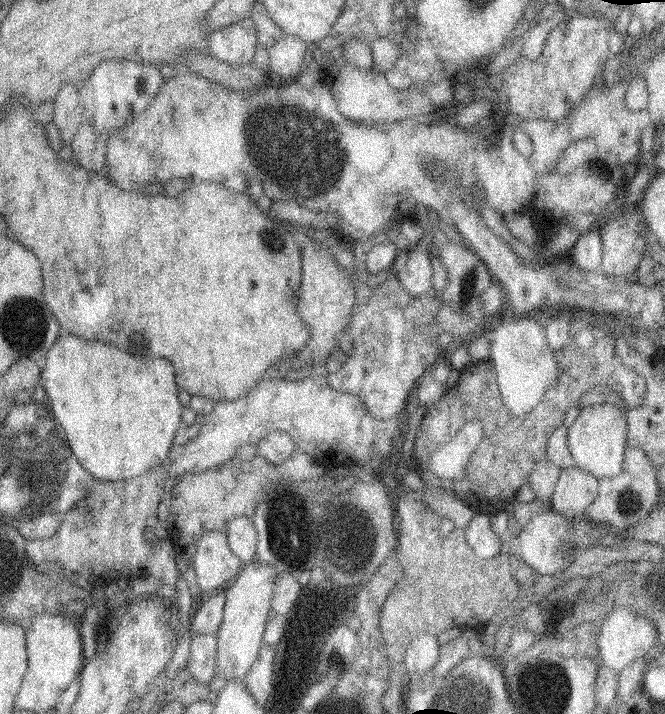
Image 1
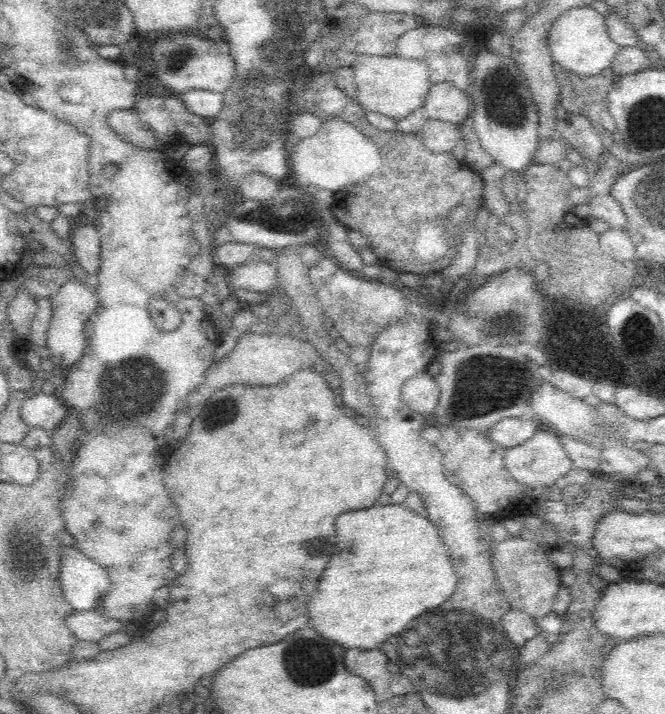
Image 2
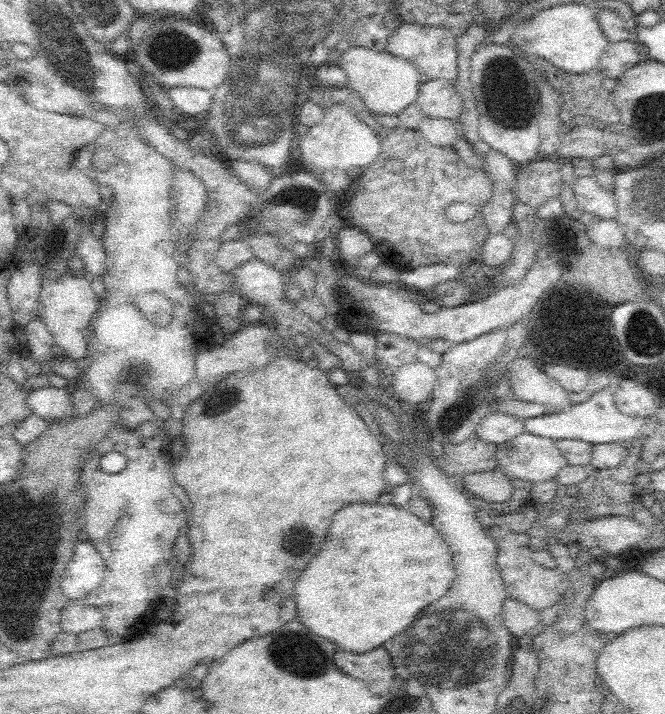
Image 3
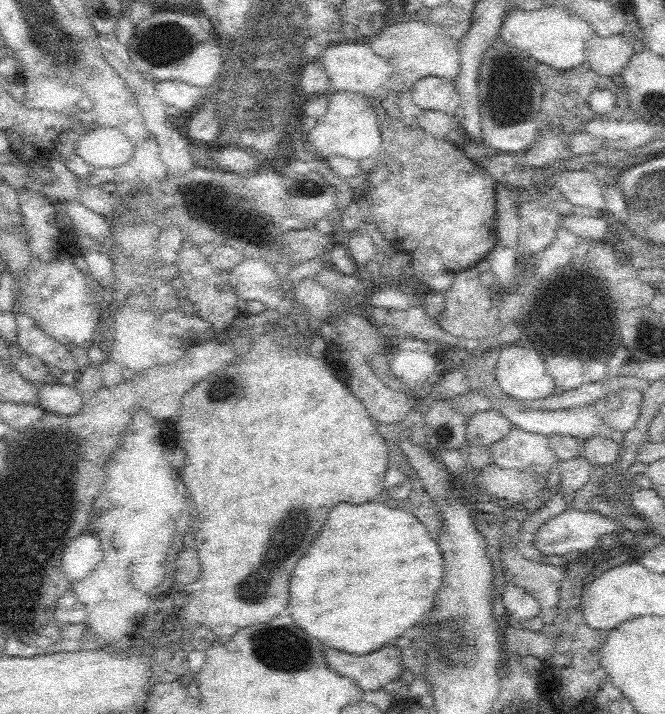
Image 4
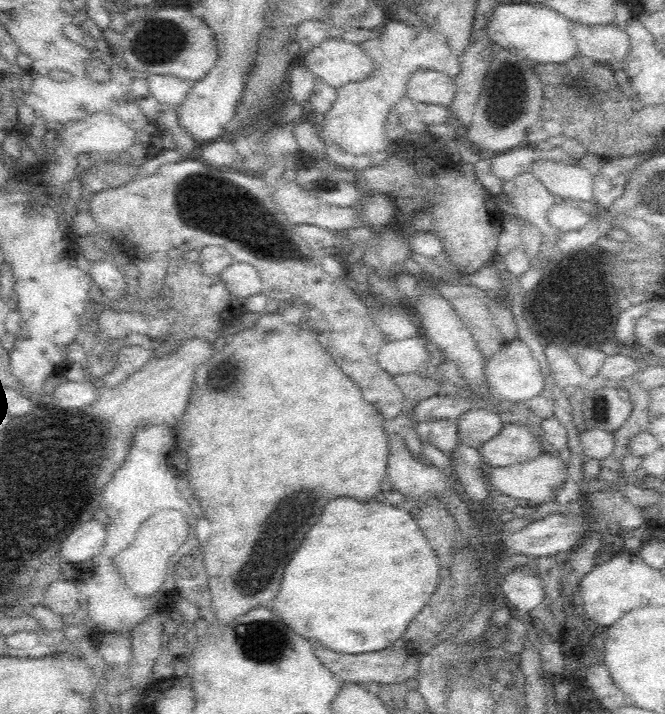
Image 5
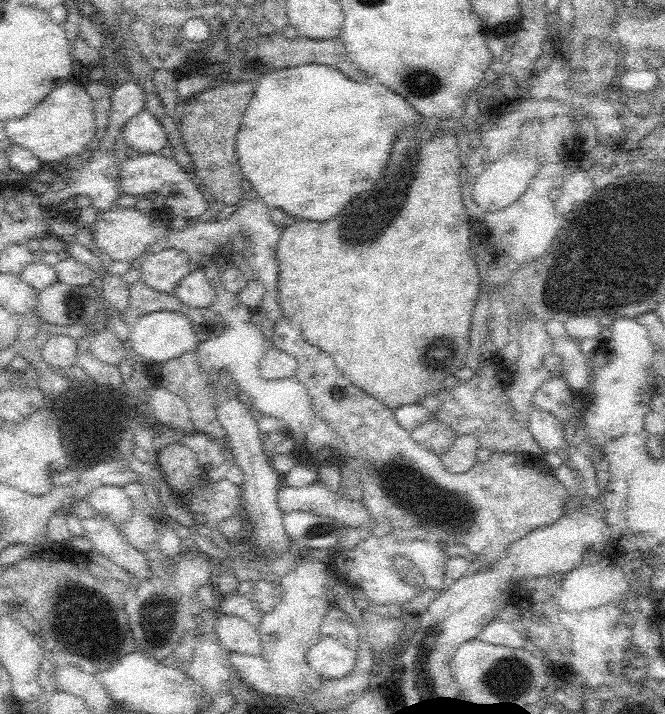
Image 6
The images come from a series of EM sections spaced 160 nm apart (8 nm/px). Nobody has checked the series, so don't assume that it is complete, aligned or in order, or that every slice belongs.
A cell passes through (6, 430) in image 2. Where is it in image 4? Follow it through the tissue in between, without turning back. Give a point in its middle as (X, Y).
(11, 386)

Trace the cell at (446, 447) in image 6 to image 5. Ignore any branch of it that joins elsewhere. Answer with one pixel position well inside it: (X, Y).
(243, 281)

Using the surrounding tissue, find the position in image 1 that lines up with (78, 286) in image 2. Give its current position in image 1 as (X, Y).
(418, 107)

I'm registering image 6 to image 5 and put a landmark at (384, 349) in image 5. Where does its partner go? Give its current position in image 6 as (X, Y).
(281, 365)

